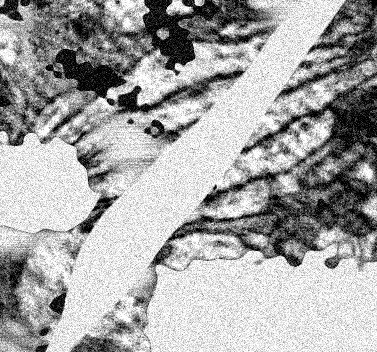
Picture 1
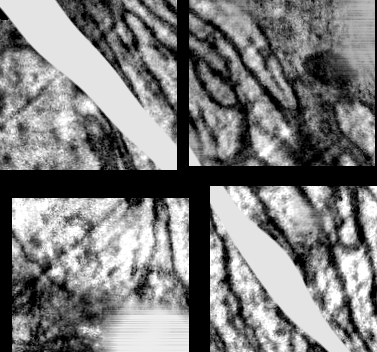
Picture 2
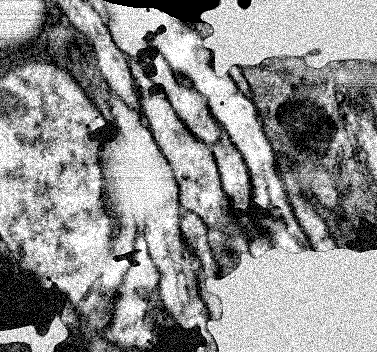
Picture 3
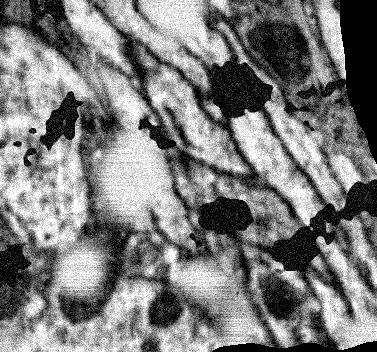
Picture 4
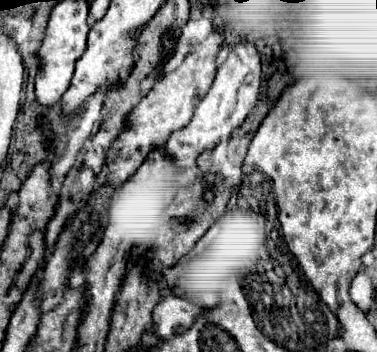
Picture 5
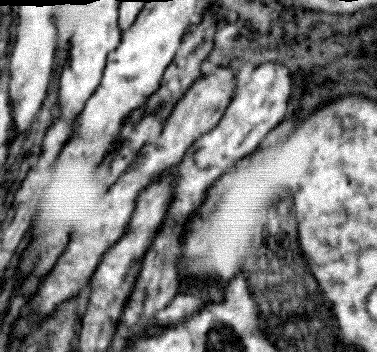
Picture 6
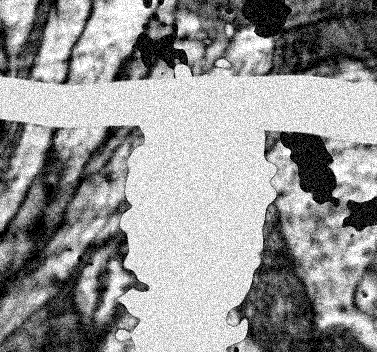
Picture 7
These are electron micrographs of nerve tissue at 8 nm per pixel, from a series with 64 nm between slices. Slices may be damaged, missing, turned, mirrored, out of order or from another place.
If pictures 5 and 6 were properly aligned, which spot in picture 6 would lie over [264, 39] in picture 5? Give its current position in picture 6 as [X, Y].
[296, 49]

